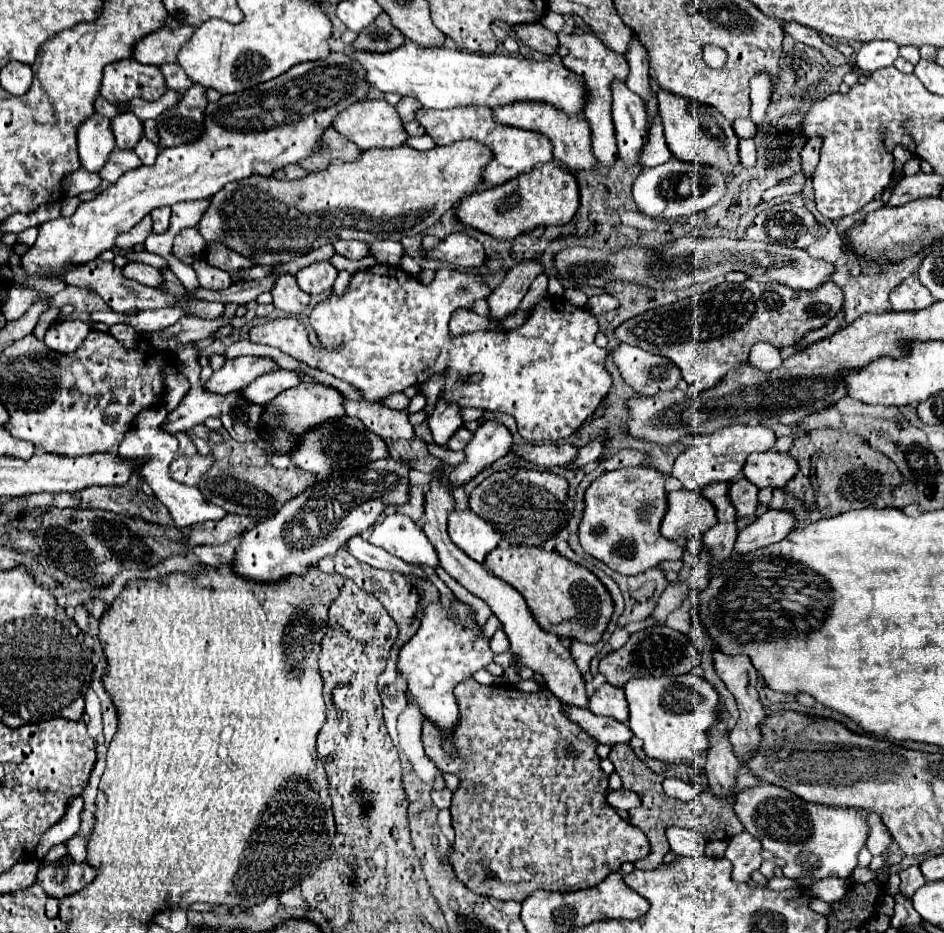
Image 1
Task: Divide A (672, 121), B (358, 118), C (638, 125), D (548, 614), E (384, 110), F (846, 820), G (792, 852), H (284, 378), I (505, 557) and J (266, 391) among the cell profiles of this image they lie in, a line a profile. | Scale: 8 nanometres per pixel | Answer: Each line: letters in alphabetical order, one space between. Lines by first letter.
A
B E
C
D I
F G
H J

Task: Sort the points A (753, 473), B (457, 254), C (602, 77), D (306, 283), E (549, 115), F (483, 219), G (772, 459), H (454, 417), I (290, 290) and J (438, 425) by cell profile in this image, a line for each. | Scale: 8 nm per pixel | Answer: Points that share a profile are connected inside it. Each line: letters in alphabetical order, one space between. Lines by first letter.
A G
B
C
D
E
F
H J
I

